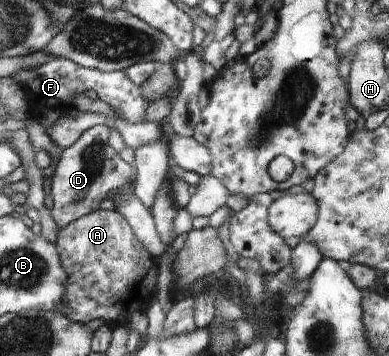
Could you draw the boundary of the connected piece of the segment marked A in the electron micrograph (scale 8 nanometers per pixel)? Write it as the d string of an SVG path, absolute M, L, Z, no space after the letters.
M95 209L66 227L58 229L55 245L61 266L66 270L67 275L66 287L61 300L63 308L60 312L67 315L73 322L85 325L91 320L101 320L115 330L121 325L129 325L131 313L135 310L146 313L148 303L157 292L159 261L147 252L122 214L116 210Z

